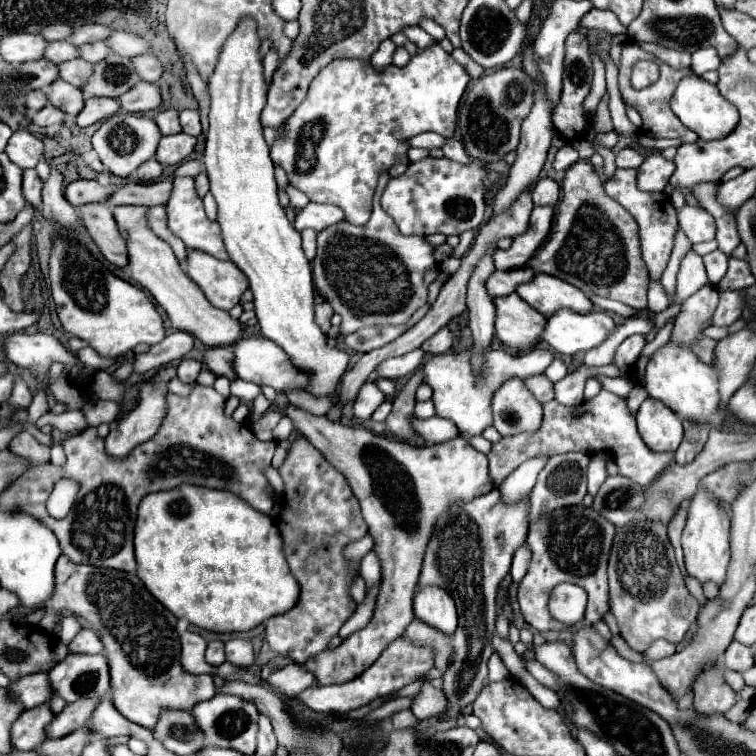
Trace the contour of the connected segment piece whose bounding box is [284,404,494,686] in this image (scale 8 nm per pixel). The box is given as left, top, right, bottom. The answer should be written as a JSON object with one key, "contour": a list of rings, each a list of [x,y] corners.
{"contour":[[[294,404],[284,406],[284,416],[292,420],[294,430],[298,430],[336,470],[346,476],[360,502],[368,534],[374,538],[374,552],[382,564],[380,594],[370,624],[348,636],[334,650],[324,650],[302,664],[316,676],[314,686],[344,684],[374,664],[382,650],[402,636],[406,626],[412,622],[412,596],[420,578],[424,550],[432,538],[438,516],[454,506],[472,502],[476,496],[488,494],[494,484],[488,470],[488,458],[468,442],[462,442],[462,438],[434,446],[410,448],[390,442],[366,428],[328,422],[326,416],[314,416]]]}

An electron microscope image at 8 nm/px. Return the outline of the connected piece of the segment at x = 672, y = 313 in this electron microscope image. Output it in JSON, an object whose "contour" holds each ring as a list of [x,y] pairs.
{"contour":[[[690,250],[690,254],[686,254],[686,258],[682,258],[682,266],[678,272],[678,286],[676,286],[676,302],[674,306],[669,306],[662,313],[655,316],[654,325],[660,329],[667,320],[675,317],[680,312],[680,306],[684,298],[688,298],[690,294],[694,294],[698,288],[702,288],[704,284],[708,284],[706,278],[706,268],[704,262],[698,254],[694,254]]]}

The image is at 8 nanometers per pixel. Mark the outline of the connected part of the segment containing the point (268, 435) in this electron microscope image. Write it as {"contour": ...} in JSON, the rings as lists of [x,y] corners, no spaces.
{"contour":[[[267,411],[266,414],[262,414],[261,418],[254,422],[252,431],[256,438],[261,441],[273,440],[273,430],[281,420],[282,415],[276,411]]]}

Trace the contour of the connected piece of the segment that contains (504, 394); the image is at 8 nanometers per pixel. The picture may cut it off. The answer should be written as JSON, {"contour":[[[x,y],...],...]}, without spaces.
{"contour":[[[512,378],[506,380],[492,398],[492,414],[494,414],[494,428],[502,434],[502,436],[514,436],[514,434],[532,434],[534,430],[538,430],[540,422],[542,422],[542,404],[534,400],[534,396],[526,390],[524,382],[520,378]]]}

